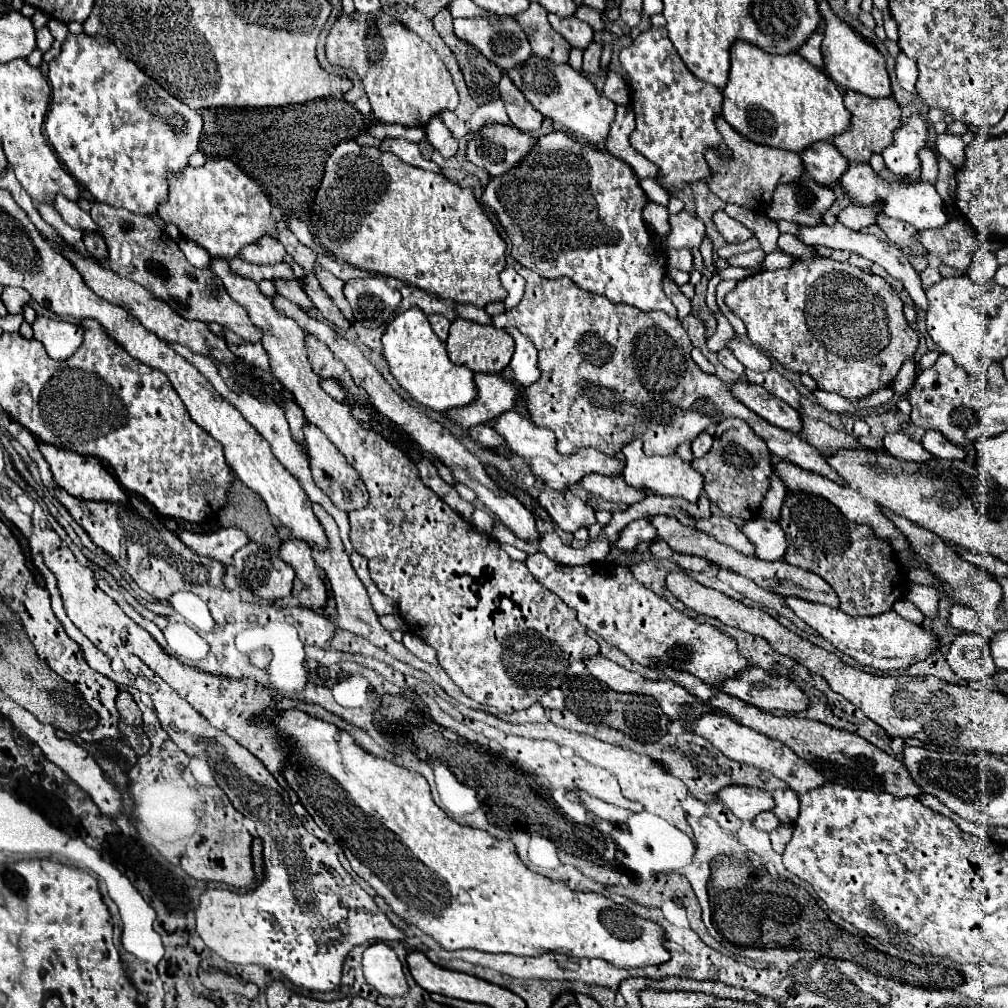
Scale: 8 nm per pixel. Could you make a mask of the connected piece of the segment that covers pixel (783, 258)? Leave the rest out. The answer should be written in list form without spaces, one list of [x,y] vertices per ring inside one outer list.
[[[773,253],[773,255],[767,255],[767,261],[763,263],[763,269],[779,269],[779,267],[789,267],[793,265],[795,261],[789,257],[789,255],[783,255],[783,253]]]

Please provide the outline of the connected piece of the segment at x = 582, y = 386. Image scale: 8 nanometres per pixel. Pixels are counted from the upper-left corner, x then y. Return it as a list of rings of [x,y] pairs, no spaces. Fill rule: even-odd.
[[[517,265],[517,273],[525,277],[527,283],[523,299],[513,309],[493,317],[493,325],[497,329],[517,327],[535,343],[539,351],[541,379],[525,389],[527,411],[535,425],[547,427],[555,433],[559,453],[569,455],[577,453],[579,449],[593,447],[601,453],[615,455],[631,439],[641,439],[647,455],[675,455],[679,443],[693,441],[699,433],[707,431],[707,427],[717,425],[727,417],[739,417],[747,421],[747,425],[767,443],[775,457],[827,477],[839,485],[847,485],[829,467],[827,457],[821,451],[811,447],[801,437],[795,437],[795,433],[783,433],[781,429],[775,429],[771,423],[763,421],[739,399],[735,399],[721,379],[703,373],[689,355],[693,345],[677,319],[659,311],[639,313],[639,309],[631,309],[629,305],[613,305],[603,295],[579,289],[567,277],[545,279],[537,273],[531,273],[531,269],[523,269],[521,265]]]

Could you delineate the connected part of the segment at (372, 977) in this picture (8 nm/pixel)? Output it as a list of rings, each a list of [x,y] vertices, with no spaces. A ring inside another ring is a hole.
[[[375,943],[363,953],[363,973],[367,985],[377,989],[381,995],[399,997],[407,993],[407,981],[403,967],[395,951],[385,943]]]

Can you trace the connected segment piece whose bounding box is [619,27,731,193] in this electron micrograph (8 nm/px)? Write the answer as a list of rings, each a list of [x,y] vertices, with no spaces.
[[[651,27],[639,33],[629,47],[621,49],[619,63],[633,87],[631,107],[635,111],[635,131],[629,141],[637,153],[659,169],[657,185],[673,193],[695,181],[707,183],[713,171],[705,161],[705,151],[713,149],[725,159],[731,157],[729,147],[715,127],[715,117],[723,113],[721,89],[699,81],[685,67],[665,27]]]

